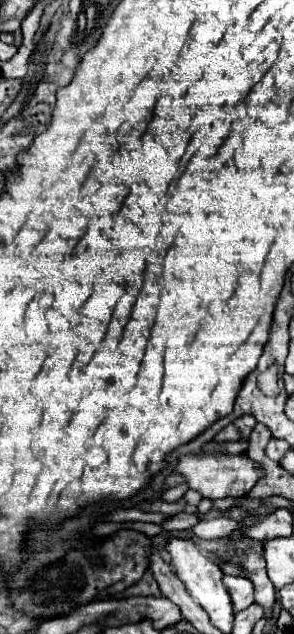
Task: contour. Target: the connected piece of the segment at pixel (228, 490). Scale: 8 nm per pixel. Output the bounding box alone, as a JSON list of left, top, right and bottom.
[178,455,264,499]

